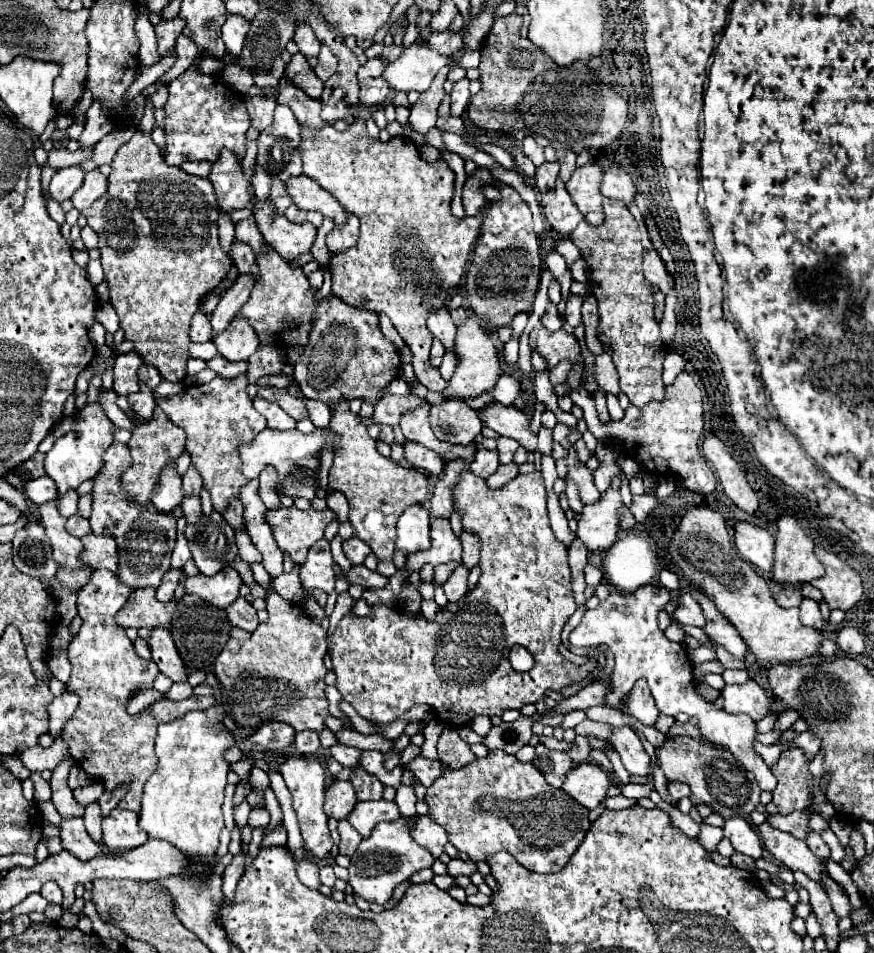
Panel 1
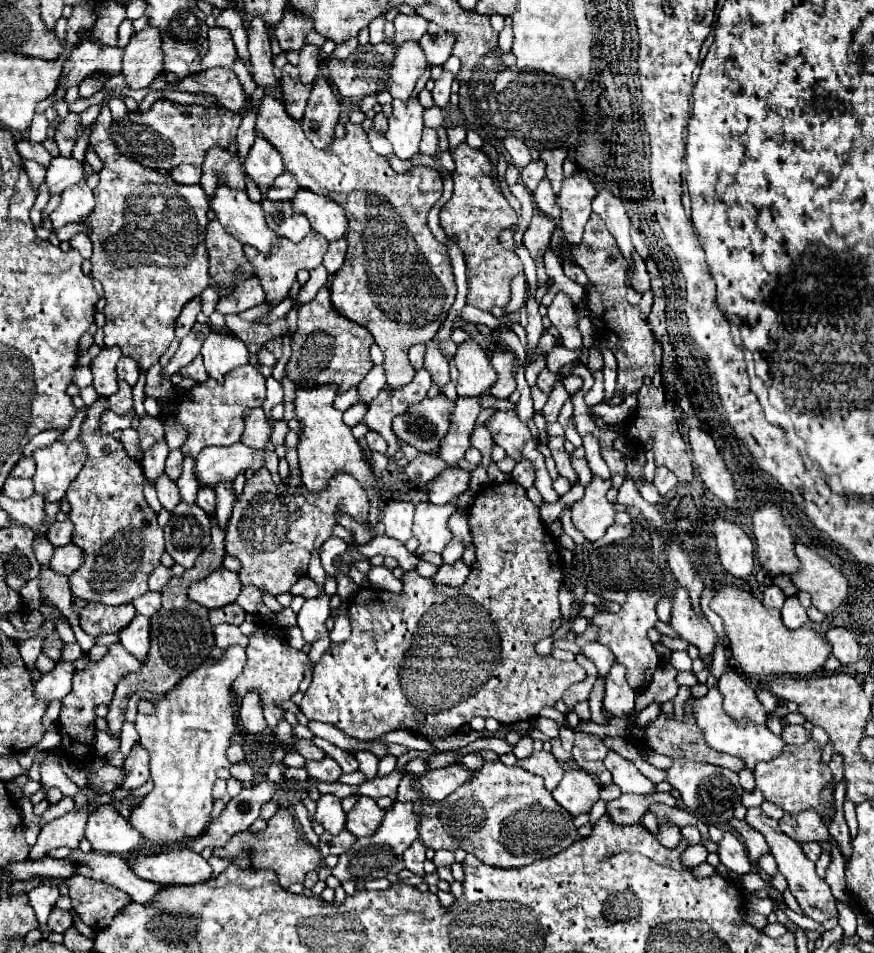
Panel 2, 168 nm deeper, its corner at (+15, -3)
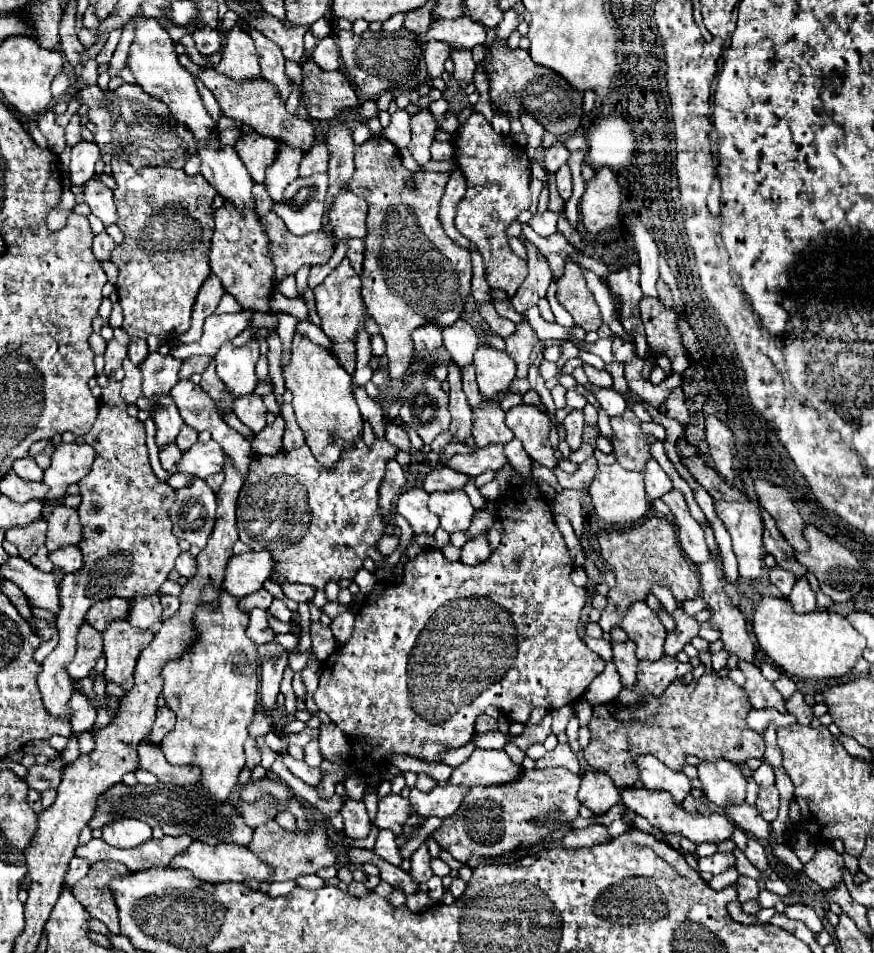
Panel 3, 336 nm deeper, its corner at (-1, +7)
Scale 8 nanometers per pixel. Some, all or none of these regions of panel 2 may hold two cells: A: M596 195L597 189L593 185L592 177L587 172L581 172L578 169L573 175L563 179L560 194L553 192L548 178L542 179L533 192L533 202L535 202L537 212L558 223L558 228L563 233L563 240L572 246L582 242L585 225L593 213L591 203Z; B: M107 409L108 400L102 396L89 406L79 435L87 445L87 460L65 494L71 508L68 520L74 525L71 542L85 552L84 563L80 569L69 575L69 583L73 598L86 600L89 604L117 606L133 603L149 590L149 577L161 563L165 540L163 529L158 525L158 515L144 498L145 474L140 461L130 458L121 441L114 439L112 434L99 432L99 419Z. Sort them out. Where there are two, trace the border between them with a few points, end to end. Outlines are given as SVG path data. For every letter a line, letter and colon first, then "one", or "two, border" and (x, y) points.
A: two, border (555, 194), (554, 199), (560, 210), (558, 222)
B: one

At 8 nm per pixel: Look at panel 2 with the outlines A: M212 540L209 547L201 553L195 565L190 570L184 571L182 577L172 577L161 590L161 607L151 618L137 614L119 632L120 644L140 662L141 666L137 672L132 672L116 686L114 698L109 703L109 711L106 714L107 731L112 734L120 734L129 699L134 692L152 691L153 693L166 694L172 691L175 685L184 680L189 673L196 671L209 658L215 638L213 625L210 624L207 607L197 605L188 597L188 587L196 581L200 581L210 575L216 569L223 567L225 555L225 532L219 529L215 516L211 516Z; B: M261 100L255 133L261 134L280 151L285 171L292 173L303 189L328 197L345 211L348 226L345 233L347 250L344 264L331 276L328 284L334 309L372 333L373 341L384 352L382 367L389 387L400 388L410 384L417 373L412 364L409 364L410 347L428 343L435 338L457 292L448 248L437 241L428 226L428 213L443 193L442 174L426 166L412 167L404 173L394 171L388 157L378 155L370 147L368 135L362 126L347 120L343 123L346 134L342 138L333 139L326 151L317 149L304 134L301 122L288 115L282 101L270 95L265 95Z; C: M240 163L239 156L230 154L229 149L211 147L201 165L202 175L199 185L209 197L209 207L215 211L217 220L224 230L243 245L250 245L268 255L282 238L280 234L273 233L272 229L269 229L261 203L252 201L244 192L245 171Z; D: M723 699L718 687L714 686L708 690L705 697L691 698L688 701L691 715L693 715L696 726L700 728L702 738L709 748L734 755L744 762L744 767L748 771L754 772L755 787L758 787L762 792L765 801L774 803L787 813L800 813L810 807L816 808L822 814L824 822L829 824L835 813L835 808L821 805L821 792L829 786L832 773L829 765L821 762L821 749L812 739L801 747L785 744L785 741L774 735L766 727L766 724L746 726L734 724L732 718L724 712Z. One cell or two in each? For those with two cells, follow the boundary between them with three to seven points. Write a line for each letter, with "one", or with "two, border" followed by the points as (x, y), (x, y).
A: two, border (149, 618), (150, 644), (147, 656), (142, 664)
B: one
C: two, border (243, 191), (232, 190), (222, 183), (210, 199)
D: two, border (785, 744), (777, 756), (757, 763), (753, 770)

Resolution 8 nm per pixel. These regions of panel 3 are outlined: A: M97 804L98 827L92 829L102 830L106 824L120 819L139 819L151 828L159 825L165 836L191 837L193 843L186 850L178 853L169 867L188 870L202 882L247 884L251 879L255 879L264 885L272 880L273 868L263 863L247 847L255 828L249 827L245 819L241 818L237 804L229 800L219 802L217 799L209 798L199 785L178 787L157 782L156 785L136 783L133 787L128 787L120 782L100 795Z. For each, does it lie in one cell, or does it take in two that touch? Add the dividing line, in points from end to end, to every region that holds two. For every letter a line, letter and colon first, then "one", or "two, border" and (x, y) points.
A: two, border (193, 841), (199, 840), (212, 845), (220, 842), (233, 842), (246, 846)

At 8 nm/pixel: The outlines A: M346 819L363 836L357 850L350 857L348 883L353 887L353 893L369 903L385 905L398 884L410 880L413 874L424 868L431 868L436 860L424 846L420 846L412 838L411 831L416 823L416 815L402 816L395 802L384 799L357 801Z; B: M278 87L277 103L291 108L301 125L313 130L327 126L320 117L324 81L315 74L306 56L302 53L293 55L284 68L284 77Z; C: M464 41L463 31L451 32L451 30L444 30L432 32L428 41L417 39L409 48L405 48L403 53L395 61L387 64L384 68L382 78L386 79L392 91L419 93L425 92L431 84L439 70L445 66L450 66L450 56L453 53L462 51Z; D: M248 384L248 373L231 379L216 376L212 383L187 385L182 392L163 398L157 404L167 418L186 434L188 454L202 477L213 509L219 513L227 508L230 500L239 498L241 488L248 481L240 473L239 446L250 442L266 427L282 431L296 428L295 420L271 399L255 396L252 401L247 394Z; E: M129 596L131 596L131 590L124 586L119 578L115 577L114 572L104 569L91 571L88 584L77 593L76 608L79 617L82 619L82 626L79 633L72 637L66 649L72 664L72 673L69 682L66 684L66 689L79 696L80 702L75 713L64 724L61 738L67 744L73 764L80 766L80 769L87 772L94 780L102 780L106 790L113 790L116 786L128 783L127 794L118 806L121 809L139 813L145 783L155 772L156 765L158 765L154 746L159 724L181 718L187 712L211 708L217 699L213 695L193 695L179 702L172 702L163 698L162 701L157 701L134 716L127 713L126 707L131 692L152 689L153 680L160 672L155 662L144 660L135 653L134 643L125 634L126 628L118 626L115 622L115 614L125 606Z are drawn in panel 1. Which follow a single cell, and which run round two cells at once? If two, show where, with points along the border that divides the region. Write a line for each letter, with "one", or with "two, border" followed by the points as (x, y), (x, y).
A: two, border (401, 815), (391, 820), (381, 821), (363, 839)
B: two, border (284, 77), (290, 79), (314, 99), (319, 100)
C: two, border (426, 41), (432, 49), (449, 57)
D: two, border (252, 401), (252, 406), (263, 417), (266, 426)
E: one

